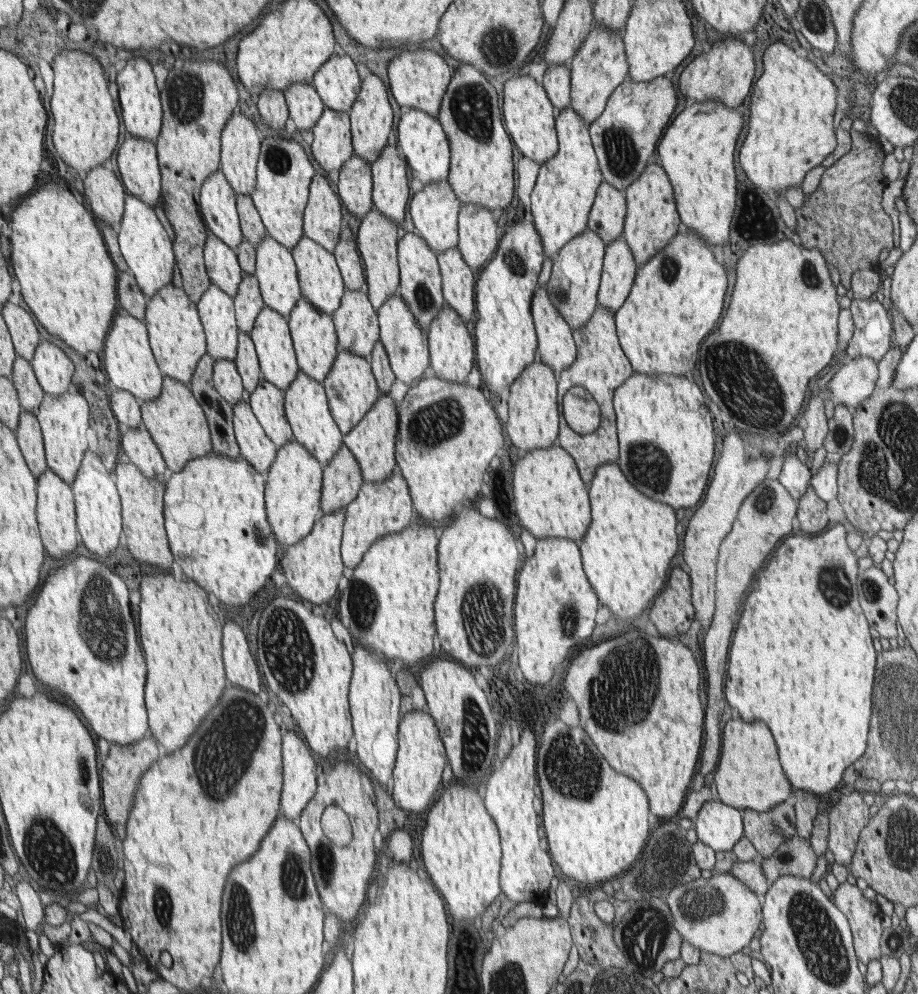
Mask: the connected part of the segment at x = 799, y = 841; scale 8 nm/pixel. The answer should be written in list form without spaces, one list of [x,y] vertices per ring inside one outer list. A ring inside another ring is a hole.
[[[794,835],[770,857],[759,858],[759,861],[766,882],[771,885],[786,875],[810,879],[816,870],[818,858],[809,840]]]

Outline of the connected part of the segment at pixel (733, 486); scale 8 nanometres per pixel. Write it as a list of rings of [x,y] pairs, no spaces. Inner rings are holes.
[[[733,432],[729,436],[725,436],[722,453],[716,462],[716,470],[714,470],[714,476],[712,476],[711,485],[708,486],[704,502],[701,502],[700,507],[688,522],[683,557],[686,566],[690,567],[691,601],[695,614],[700,618],[701,639],[709,630],[715,612],[718,610],[718,594],[715,584],[718,576],[720,545],[723,544],[724,537],[734,528],[743,502],[766,479],[768,468],[770,468],[770,464],[768,464],[768,457],[764,456],[764,453],[760,458],[746,458],[744,440],[740,436],[740,432]]]

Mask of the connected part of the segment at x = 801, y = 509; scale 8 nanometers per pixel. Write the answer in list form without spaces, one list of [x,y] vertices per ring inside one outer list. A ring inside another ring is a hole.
[[[812,485],[799,498],[798,503],[797,517],[804,532],[815,534],[826,528],[829,521],[826,515],[827,502],[815,493]]]

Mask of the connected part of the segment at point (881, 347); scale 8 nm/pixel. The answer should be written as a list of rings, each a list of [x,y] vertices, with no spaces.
[[[872,299],[852,300],[850,310],[854,322],[854,335],[846,348],[847,359],[872,358],[879,363],[890,350],[890,336],[893,336],[891,317],[881,302]]]

